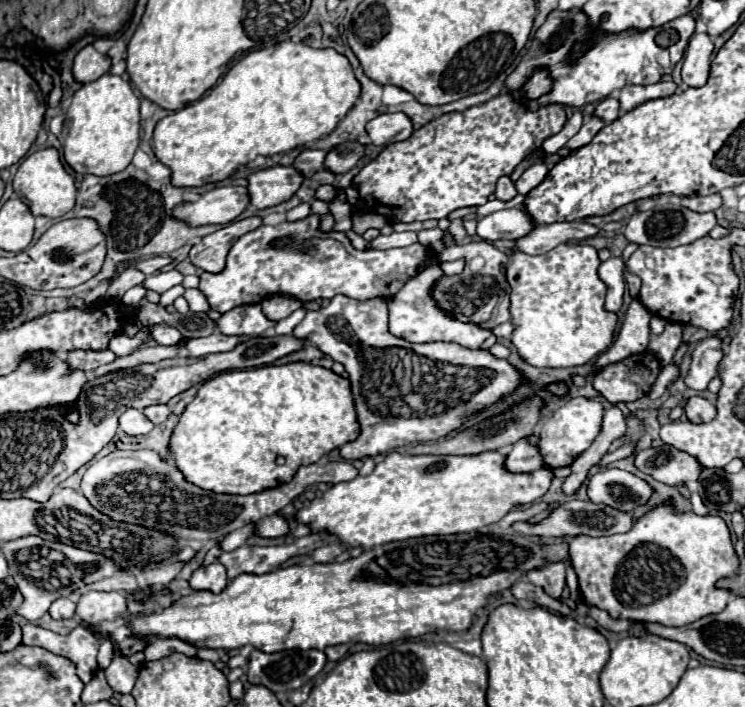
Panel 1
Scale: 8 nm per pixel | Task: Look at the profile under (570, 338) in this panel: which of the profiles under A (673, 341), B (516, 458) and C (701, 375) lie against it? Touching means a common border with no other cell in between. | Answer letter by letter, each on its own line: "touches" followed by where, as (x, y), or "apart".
A: apart
B: apart
C: apart

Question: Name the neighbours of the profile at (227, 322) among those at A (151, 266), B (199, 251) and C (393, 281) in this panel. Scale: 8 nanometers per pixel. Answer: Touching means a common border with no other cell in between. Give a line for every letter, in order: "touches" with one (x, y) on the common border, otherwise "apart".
A: apart
B: apart
C: touches (241, 305)

